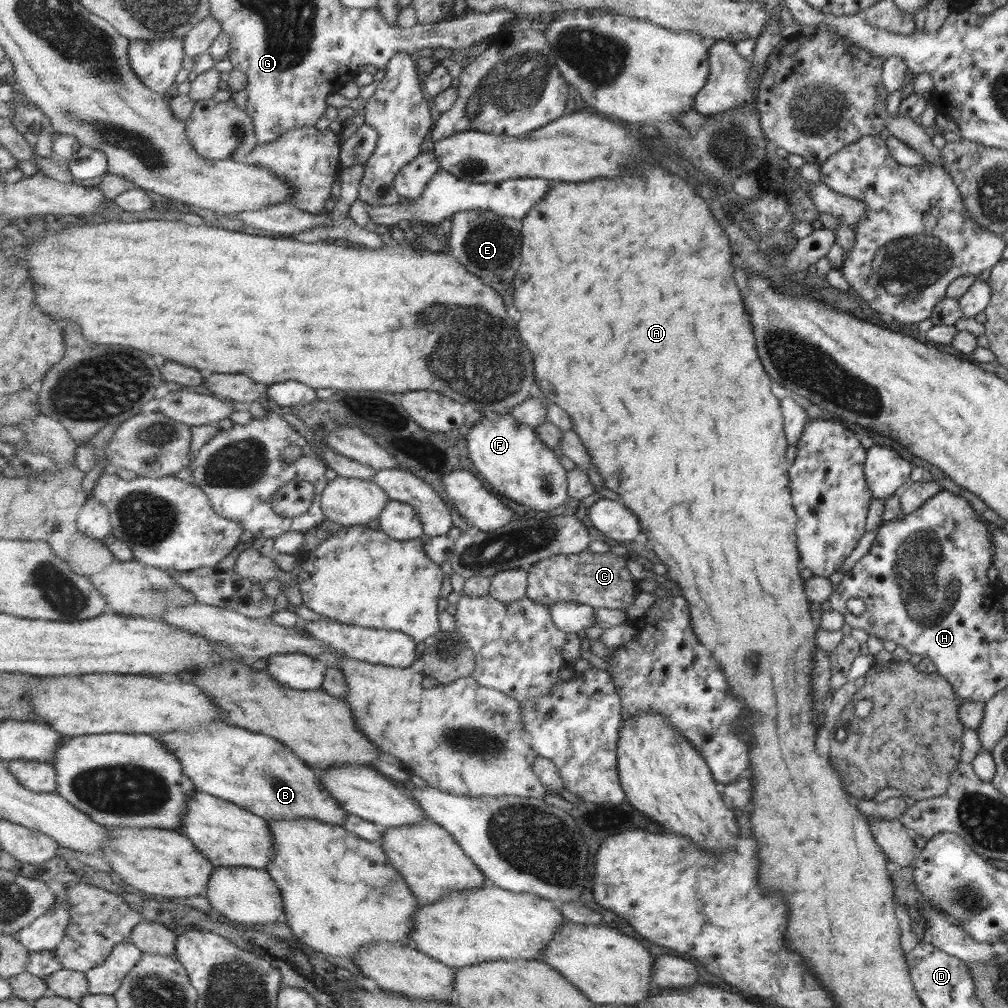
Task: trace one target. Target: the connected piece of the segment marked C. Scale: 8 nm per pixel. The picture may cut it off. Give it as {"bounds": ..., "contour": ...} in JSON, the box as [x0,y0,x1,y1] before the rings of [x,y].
{"bounds":[526,550,639,610],"contour":[[[589,550],[578,554],[561,554],[539,561],[529,567],[526,596],[541,604],[572,602],[589,605],[595,609],[625,610],[637,598],[639,587],[624,556],[611,552],[593,554]]]}

